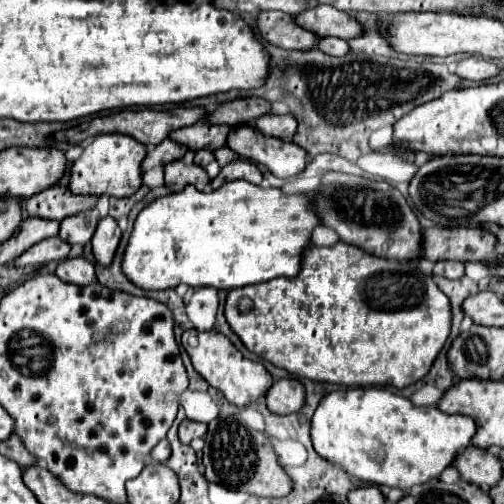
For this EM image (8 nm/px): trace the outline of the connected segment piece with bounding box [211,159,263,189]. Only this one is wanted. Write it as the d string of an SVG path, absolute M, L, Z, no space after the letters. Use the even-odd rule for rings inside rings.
M239 159L239 161L231 161L225 167L221 167L219 175L215 179L211 179L211 187L217 189L221 183L233 181L233 179L245 179L245 181L249 181L253 185L259 185L261 179L263 179L263 175L261 175L261 171L257 169L255 163Z

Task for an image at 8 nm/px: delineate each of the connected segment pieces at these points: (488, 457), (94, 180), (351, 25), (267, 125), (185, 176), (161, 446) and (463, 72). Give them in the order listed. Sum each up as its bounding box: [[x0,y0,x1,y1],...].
[[453,447,501,485],[69,133,145,197],[295,5,361,39],[255,113,297,141],[165,159,209,191],[151,439,171,463],[457,57,499,81]]

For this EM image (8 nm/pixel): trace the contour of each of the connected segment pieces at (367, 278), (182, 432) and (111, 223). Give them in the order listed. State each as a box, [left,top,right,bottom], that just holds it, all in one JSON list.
[[225,241,451,389],[177,419,207,445],[91,217,121,265]]

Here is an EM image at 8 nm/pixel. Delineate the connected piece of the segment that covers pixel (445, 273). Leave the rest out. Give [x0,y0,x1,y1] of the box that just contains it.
[433,261,463,279]

